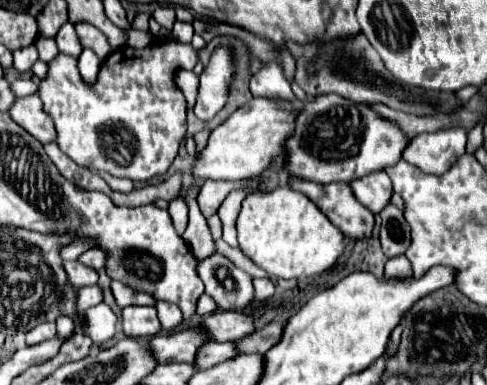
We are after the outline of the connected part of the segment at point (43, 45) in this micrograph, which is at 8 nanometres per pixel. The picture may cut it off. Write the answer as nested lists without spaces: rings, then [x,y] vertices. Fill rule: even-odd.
[[[41,35],[37,37],[35,47],[37,47],[37,51],[39,51],[39,59],[41,59],[41,61],[51,61],[51,59],[59,53],[55,41],[53,41],[53,39],[43,39]]]

